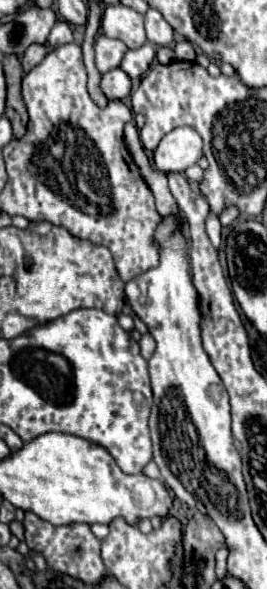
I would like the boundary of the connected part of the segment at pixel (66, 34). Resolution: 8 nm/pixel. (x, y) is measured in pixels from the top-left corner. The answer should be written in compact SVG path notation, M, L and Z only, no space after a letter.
M58 21L48 37L48 45L50 47L60 47L60 45L66 45L66 43L72 43L72 29L66 21Z

